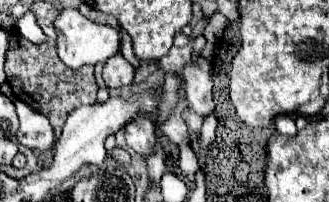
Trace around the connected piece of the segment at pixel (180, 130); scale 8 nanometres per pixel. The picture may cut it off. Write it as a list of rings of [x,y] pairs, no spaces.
[[[180,92],[180,104],[176,106],[176,110],[172,112],[172,116],[170,116],[170,120],[166,120],[164,124],[160,124],[162,126],[162,130],[164,130],[164,136],[170,140],[170,142],[174,142],[174,144],[188,144],[188,130],[186,130],[186,124],[184,124],[184,120],[182,120],[182,110],[188,106],[188,102],[186,102],[186,98],[184,98],[184,92]]]

